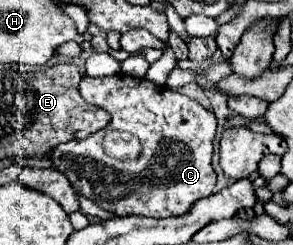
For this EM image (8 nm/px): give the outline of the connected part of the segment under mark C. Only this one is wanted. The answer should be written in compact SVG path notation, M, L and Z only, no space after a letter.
M85 75L85 77L81 79L81 83L79 83L79 89L81 89L81 97L83 97L87 103L97 105L97 107L103 107L103 109L111 115L111 123L109 123L103 131L99 131L99 133L95 133L95 135L91 135L91 137L87 137L87 139L83 139L83 141L59 143L59 145L51 151L51 163L53 163L53 167L55 167L57 171L63 171L63 173L65 173L65 177L71 181L73 189L75 189L79 195L83 195L83 197L95 201L99 207L103 207L103 209L107 209L107 211L113 211L115 215L121 215L121 217L125 217L125 215L145 215L145 217L175 217L175 215L185 215L195 201L199 201L201 197L213 195L215 171L213 171L213 167L211 167L211 155L213 155L213 139L215 139L215 129L217 129L217 119L215 119L213 111L207 111L203 105L199 105L197 101L189 99L187 95L183 95L183 93L179 93L179 91L173 91L173 89L155 85L155 83L147 81L147 79L129 77L129 75L125 75L125 77L117 77L117 75L111 75L111 77L87 77L87 75Z

